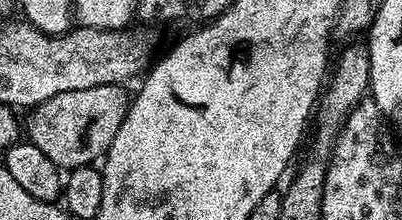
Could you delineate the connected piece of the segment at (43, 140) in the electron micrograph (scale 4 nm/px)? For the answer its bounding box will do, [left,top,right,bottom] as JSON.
[25,84,129,170]

